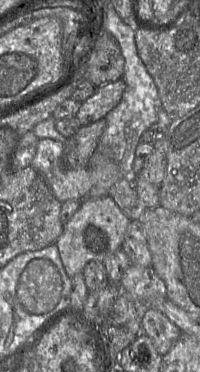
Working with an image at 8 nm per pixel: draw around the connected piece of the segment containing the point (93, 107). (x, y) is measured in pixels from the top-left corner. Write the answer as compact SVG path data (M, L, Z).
M122 78L96 87L94 94L81 103L75 115L81 126L104 118L120 102L125 88Z

